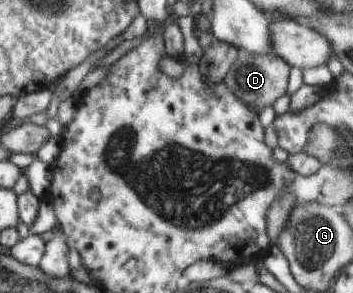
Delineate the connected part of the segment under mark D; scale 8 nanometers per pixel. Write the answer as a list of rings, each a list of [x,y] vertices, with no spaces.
[[[239,50],[237,59],[231,63],[223,83],[243,105],[251,107],[255,112],[260,112],[259,107],[267,107],[277,97],[285,94],[285,83],[288,83],[287,71],[290,71],[289,63],[274,53],[251,55],[247,51]]]

